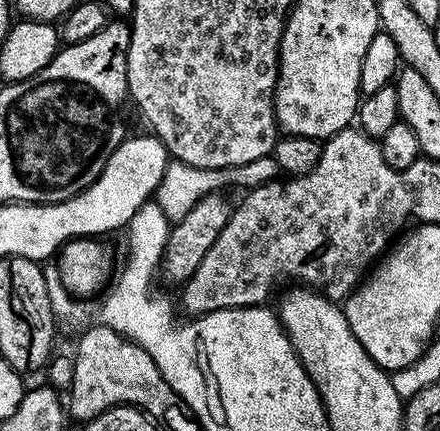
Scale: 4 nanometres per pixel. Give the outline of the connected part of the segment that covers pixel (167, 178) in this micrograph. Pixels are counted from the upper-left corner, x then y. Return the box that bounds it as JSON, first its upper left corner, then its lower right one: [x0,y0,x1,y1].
[154,155,281,223]

